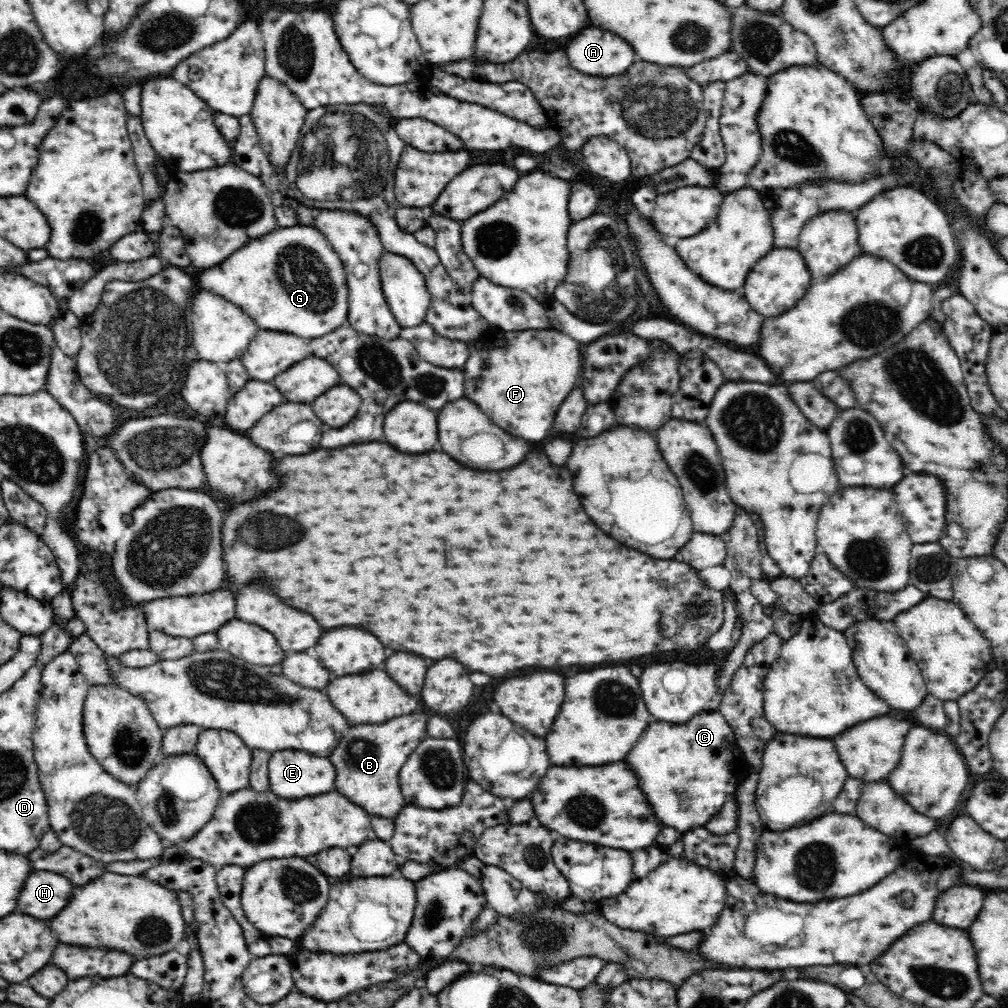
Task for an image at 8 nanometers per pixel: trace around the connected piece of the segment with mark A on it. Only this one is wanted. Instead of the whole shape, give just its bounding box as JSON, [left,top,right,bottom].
[566,28,638,77]

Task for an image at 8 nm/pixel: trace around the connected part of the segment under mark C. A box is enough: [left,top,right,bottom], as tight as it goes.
[626,710,750,834]

